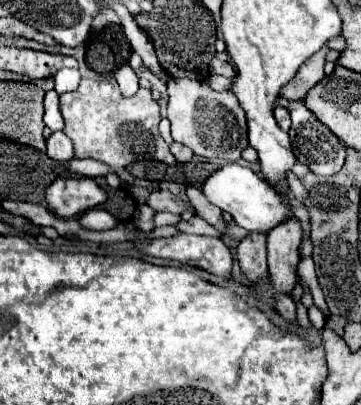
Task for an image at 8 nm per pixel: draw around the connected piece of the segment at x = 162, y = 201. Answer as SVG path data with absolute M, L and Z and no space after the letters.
M152 190L150 196L146 198L146 204L148 204L154 212L166 210L166 212L172 212L172 214L180 214L180 212L184 212L184 210L189 210L195 214L190 204L182 202L180 198L176 198L174 194L170 194L170 192L166 192L166 190Z

